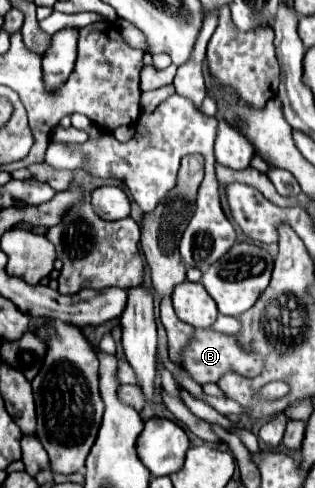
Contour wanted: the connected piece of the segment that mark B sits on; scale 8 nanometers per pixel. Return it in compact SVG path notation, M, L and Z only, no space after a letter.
M196 329L192 343L184 351L184 369L202 385L206 381L216 383L226 371L236 371L244 377L256 377L262 371L262 359L256 353L246 353L238 347L234 337L220 335L208 329Z

